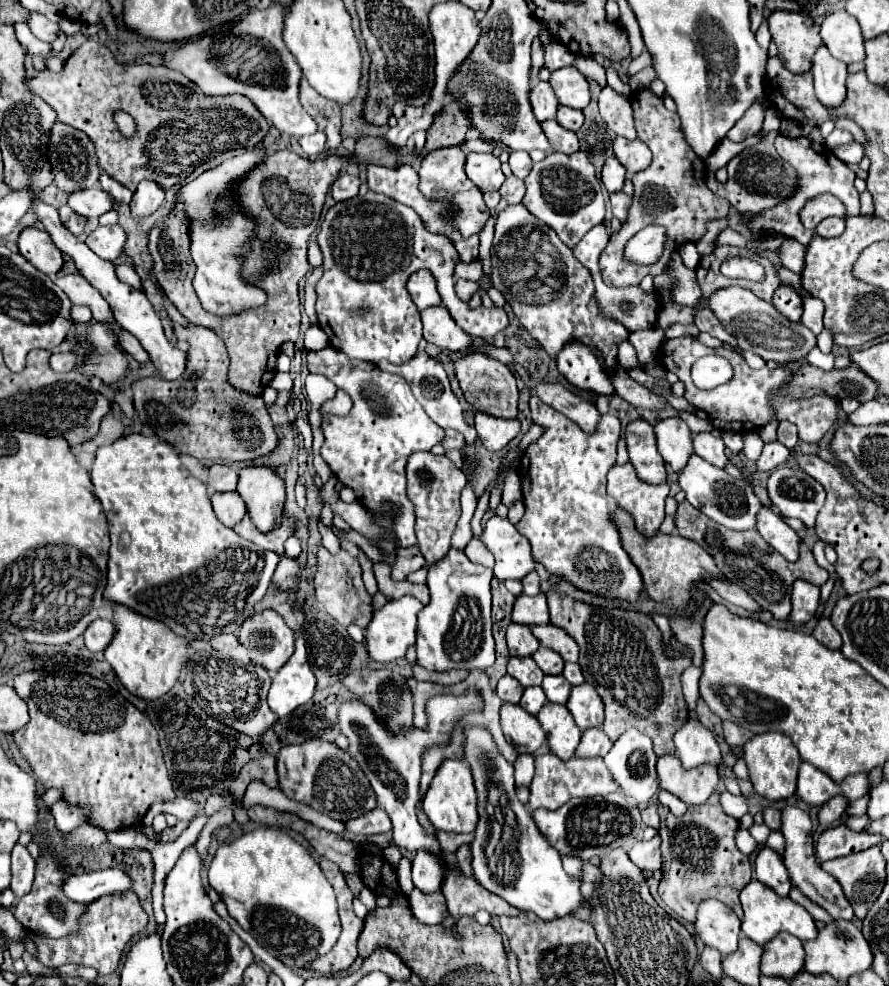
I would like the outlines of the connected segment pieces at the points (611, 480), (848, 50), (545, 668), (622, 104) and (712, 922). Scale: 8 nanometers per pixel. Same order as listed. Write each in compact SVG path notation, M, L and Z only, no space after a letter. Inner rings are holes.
M626 463L614 465L608 471L608 493L634 517L636 529L644 537L654 537L658 533L664 521L668 485L646 485L638 479L632 463Z
M836 11L828 15L820 25L820 37L832 57L844 63L864 61L864 39L860 35L858 21L846 11Z
M540 647L532 657L545 675L559 675L562 673L564 661L556 651L552 651L548 647Z
M606 85L600 91L600 115L604 123L616 133L626 139L636 139L636 129L634 129L634 119L632 119L632 101L630 97L620 95L614 91L610 85Z
M706 899L698 907L698 917L694 921L696 935L704 945L716 947L722 955L734 953L738 947L740 919L736 913L716 899Z

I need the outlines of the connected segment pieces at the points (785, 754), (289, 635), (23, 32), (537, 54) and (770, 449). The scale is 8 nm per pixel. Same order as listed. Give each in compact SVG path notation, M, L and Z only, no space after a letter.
M764 733L754 735L744 745L744 761L750 771L750 781L754 785L754 791L768 801L780 801L786 797L792 797L796 793L796 775L798 775L798 763L800 755L790 737L782 733Z
M272 609L256 613L240 627L240 643L256 649L256 663L278 671L294 653L294 633Z
M14 23L14 31L16 31L18 41L26 47L26 51L28 51L30 55L46 55L46 53L50 53L50 45L38 41L38 39L30 33L30 29L28 29L26 23Z
M536 37L532 43L532 73L530 73L532 85L538 83L538 71L542 65L544 65L544 49L542 49L542 41Z
M776 441L774 443L766 443L764 449L762 449L762 455L756 461L756 469L758 471L772 471L778 465L782 465L788 459L788 455L790 455L790 451L786 447L780 447Z

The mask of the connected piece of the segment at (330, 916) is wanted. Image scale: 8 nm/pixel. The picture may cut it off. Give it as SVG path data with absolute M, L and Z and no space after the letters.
M256 827L230 843L222 843L210 863L208 881L226 903L230 917L236 919L238 925L248 931L270 955L290 969L304 969L314 959L326 955L340 935L340 919L332 885L326 881L320 865L310 857L306 847L294 841L284 829Z

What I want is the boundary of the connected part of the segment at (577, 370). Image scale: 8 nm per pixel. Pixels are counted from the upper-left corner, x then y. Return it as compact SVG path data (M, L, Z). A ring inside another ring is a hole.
M568 345L562 353L558 353L556 363L558 371L578 391L594 391L598 395L614 391L606 373L602 373L598 359L590 353L590 349L586 349L586 345Z

